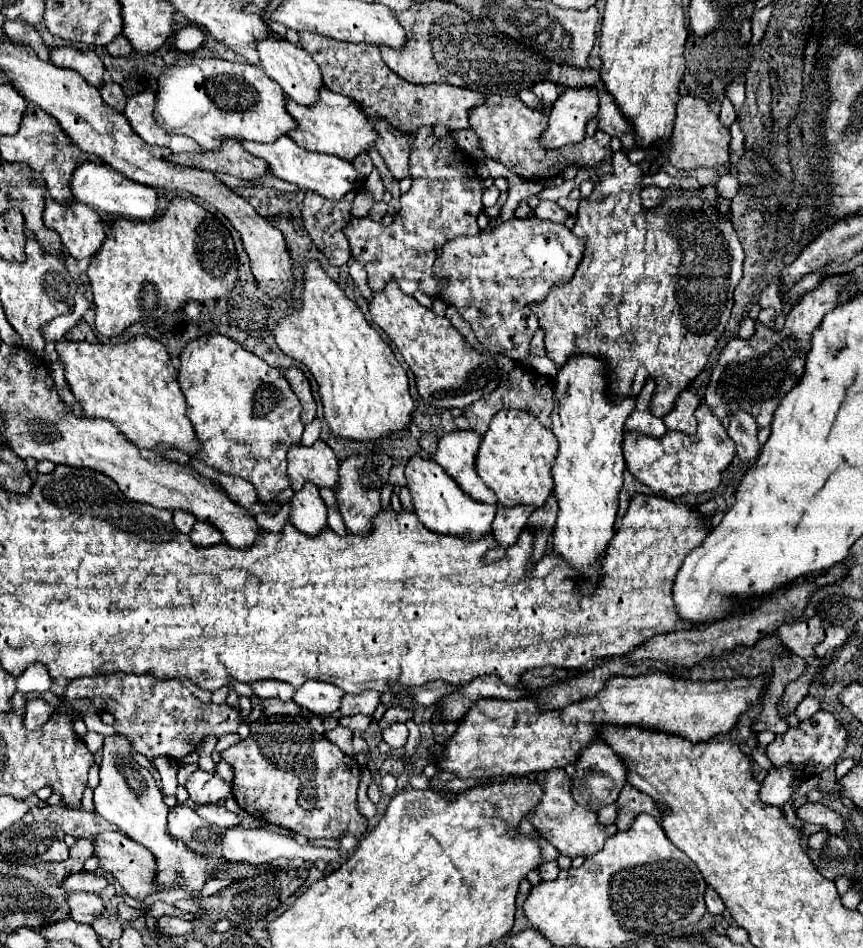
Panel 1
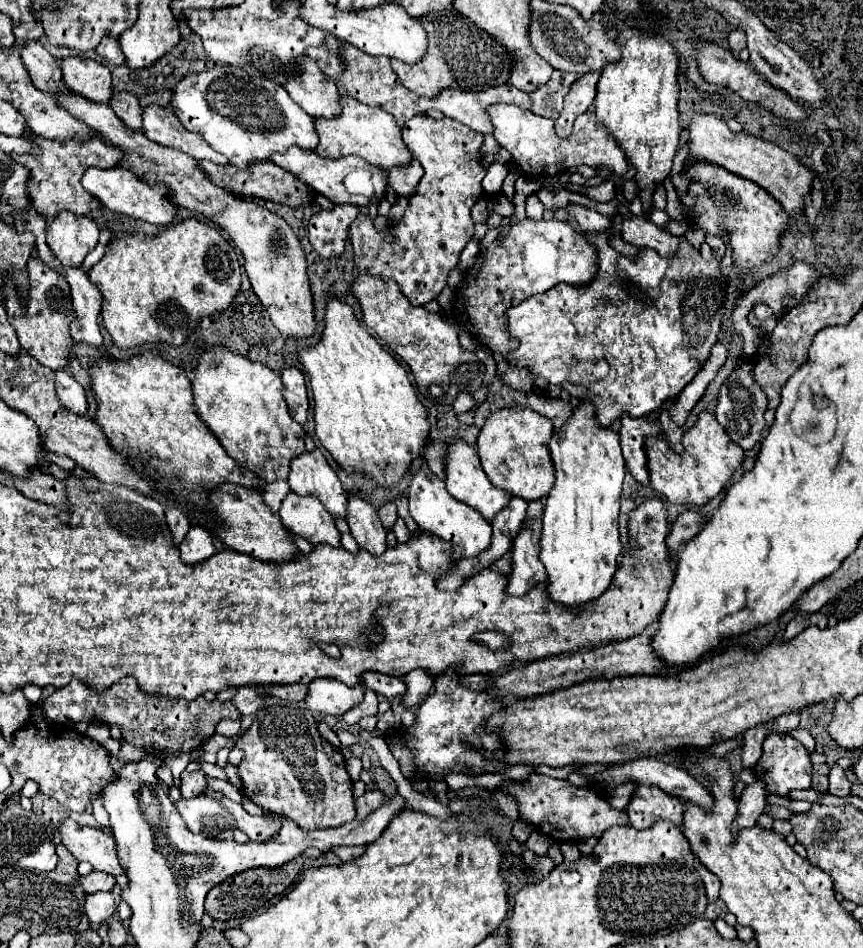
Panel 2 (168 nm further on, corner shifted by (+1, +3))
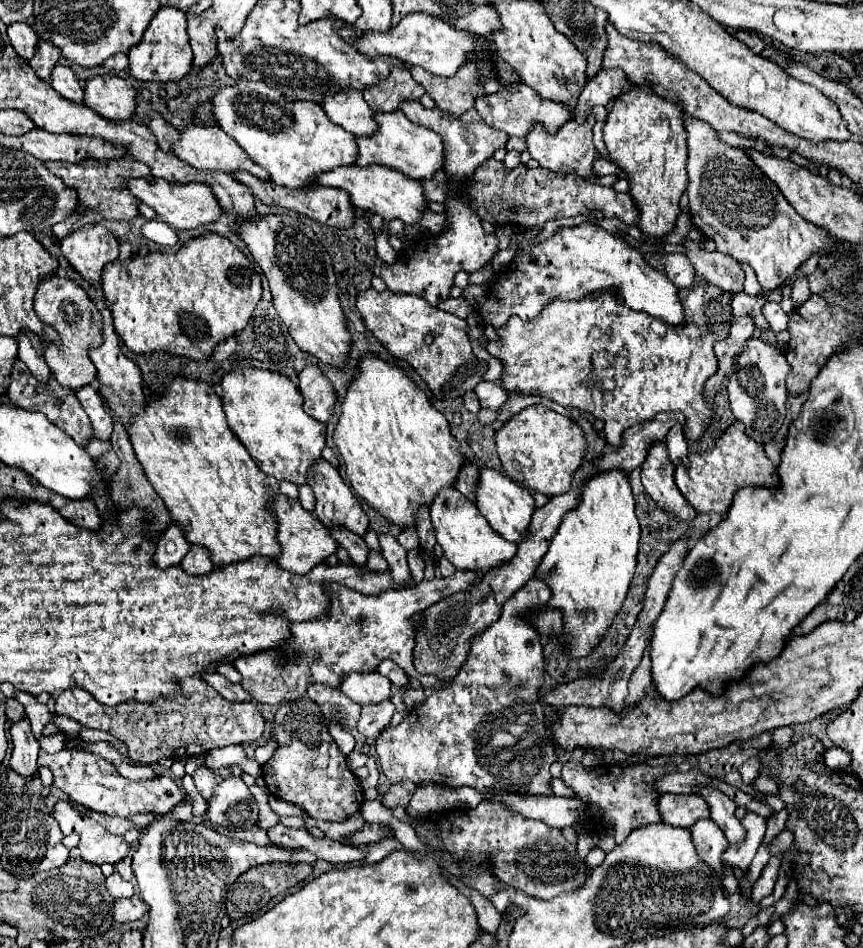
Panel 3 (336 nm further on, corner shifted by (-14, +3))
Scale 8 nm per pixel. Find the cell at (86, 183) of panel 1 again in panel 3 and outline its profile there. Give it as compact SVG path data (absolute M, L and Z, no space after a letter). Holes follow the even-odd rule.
M125 179L125 187L141 201L147 203L155 213L157 219L165 221L171 229L195 229L199 225L217 221L223 213L213 191L201 183L187 183L187 185L171 185L163 179Z

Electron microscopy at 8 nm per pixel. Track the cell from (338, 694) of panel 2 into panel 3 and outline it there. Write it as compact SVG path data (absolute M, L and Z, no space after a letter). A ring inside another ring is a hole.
M377 671L371 673L349 673L343 677L343 681L337 685L341 693L351 697L357 705L373 705L389 697L391 683L387 677L379 675Z

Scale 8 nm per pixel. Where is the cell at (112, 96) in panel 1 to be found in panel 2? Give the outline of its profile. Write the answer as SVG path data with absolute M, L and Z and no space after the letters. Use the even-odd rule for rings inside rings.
M114 93L110 99L110 107L130 131L142 133L142 107L132 93Z

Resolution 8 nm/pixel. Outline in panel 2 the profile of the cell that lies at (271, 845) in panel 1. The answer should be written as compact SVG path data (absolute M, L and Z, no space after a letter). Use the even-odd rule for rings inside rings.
M338 847L336 849L336 853L342 861L350 861L354 857L360 857L364 851L366 851L366 847Z

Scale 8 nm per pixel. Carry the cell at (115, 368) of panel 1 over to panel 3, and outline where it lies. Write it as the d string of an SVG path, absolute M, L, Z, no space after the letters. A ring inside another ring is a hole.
M175 375L165 385L163 393L151 395L151 399L143 407L143 413L139 413L135 421L131 421L127 431L147 479L151 481L159 497L165 501L165 507L169 509L171 517L177 523L181 523L189 543L205 545L211 551L211 561L215 563L215 567L245 561L253 555L265 555L273 559L277 557L277 525L275 517L271 517L267 509L267 501L279 495L279 481L271 475L265 475L255 465L247 449L229 429L221 407L221 399L209 383Z

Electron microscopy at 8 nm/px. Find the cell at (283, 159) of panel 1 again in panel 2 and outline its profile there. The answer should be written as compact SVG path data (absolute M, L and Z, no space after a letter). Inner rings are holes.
M288 149L288 153L276 153L272 157L276 165L290 171L294 177L312 185L320 195L328 197L332 203L352 203L352 205L370 205L380 203L386 197L388 171L370 165L360 157L342 157L342 159L324 159L316 153L304 153L302 149Z

